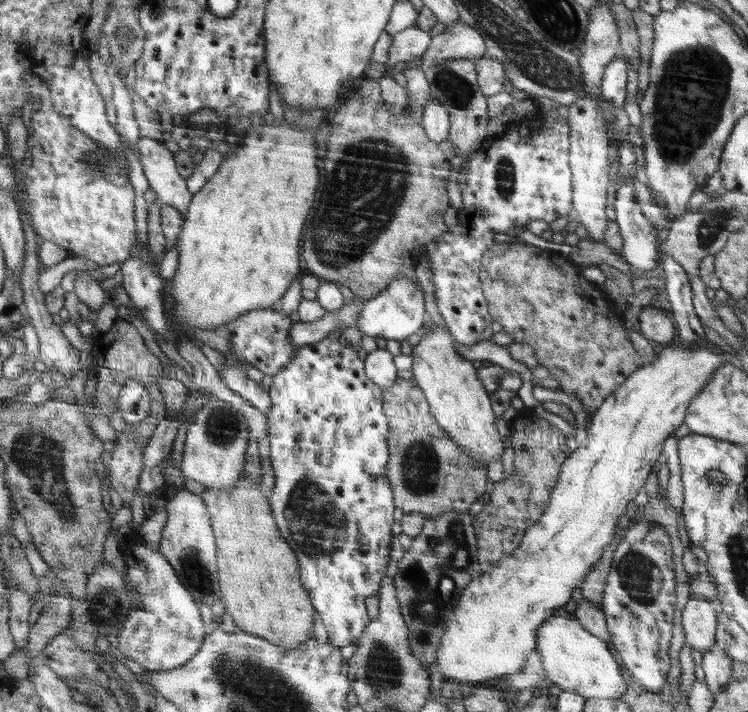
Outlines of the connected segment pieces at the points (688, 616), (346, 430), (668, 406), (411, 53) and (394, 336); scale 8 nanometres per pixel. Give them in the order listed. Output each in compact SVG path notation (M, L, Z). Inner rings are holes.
M691 596L682 611L682 626L686 643L692 649L708 651L715 646L717 609L704 597Z
M326 337L318 342L299 347L296 355L288 361L288 364L272 377L270 392L271 408L265 417L269 425L269 460L273 466L276 480L272 496L269 498L275 522L279 526L280 532L283 533L284 540L287 540L297 554L301 566L300 580L310 593L312 604L315 605L316 612L320 616L320 622L324 624L324 628L328 632L328 642L338 647L358 644L359 638L363 635L364 626L368 624L364 600L380 590L384 574L386 574L386 566L390 562L390 540L392 540L390 528L394 522L394 518L392 518L394 502L392 502L392 490L387 478L390 455L387 446L389 421L383 412L383 390L367 377L364 363L358 357L357 347L351 346L343 340L331 340Z
M664 345L658 349L654 362L644 364L604 399L599 411L592 416L590 428L581 435L580 447L563 464L558 484L539 522L528 527L523 542L514 552L500 560L496 568L472 579L463 590L436 656L437 666L446 679L473 684L522 670L528 655L535 650L536 631L551 617L553 610L568 603L574 588L584 582L592 566L600 561L604 548L614 538L618 518L626 512L630 500L639 498L638 490L644 486L650 470L654 470L652 464L662 454L664 440L682 425L692 399L704 390L714 371L727 361L732 358L725 353L717 354L707 346L684 352L679 346Z
M418 26L406 28L394 36L392 46L388 50L388 60L386 67L391 69L397 62L408 62L416 59L426 52L431 41L428 31L420 29Z
M400 276L388 284L386 290L368 299L356 317L356 328L361 331L361 336L372 338L385 338L386 340L402 341L418 332L427 318L424 291L417 282L412 282L408 276Z

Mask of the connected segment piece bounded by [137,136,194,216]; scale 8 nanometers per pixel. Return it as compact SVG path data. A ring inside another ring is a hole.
M142 136L138 139L137 152L144 176L156 192L158 202L173 206L185 216L194 193L187 188L187 179L180 176L175 154L159 141Z

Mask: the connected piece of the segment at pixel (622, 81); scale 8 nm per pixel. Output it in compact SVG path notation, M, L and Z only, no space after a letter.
M622 56L616 57L616 60L604 68L603 81L599 92L608 103L622 107L626 102L627 83L626 61L622 59Z

